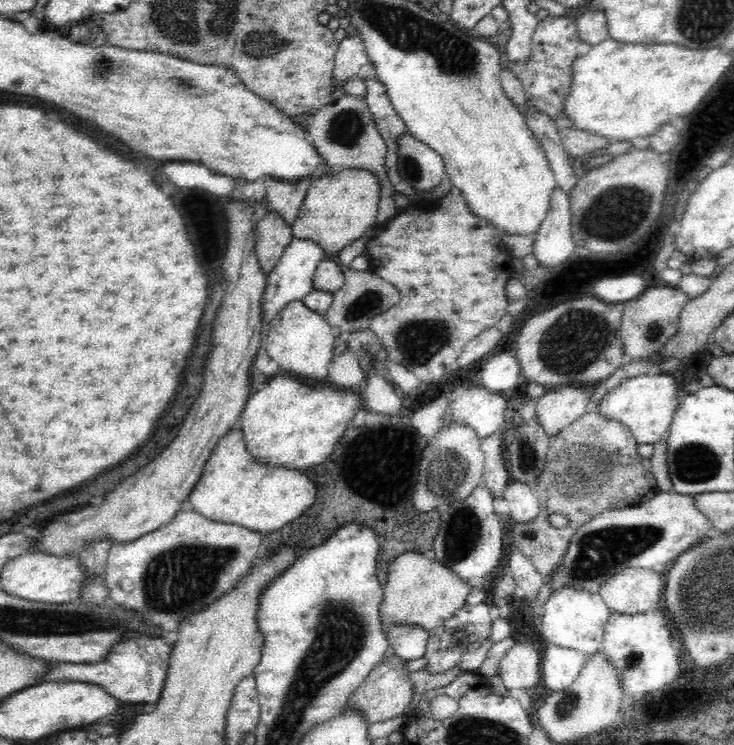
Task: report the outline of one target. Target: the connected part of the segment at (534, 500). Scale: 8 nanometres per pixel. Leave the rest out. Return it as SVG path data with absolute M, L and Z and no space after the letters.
M514 480L508 483L503 497L508 501L513 522L531 521L539 513L539 500L530 485Z

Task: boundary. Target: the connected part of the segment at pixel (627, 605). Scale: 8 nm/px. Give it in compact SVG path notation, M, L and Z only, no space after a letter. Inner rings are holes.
M628 569L612 576L599 595L611 614L646 614L656 610L664 584L656 571Z

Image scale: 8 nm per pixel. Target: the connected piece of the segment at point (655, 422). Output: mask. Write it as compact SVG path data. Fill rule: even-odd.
M641 374L622 382L600 398L598 406L594 408L600 417L624 424L632 432L632 437L638 444L654 444L666 437L668 428L678 408L675 399L678 387L669 374Z

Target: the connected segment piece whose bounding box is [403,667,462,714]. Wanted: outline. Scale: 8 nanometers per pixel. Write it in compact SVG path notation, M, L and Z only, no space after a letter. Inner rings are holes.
M459 667L442 672L442 674L430 674L422 669L409 672L407 676L410 678L408 683L412 687L412 694L409 703L406 705L406 712L403 712L403 714L408 714L408 712L412 712L412 710L418 708L419 702L426 692L448 686L461 672L462 670Z

